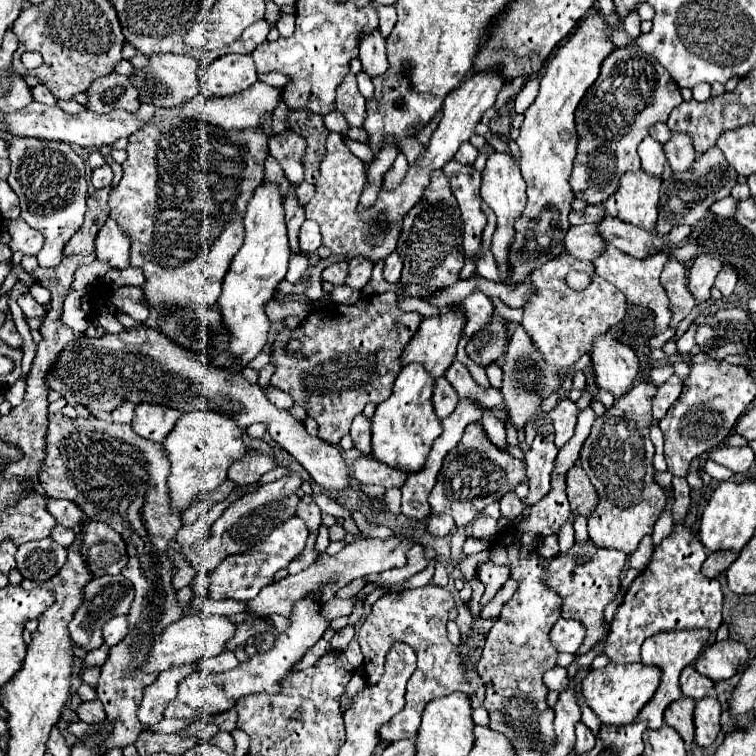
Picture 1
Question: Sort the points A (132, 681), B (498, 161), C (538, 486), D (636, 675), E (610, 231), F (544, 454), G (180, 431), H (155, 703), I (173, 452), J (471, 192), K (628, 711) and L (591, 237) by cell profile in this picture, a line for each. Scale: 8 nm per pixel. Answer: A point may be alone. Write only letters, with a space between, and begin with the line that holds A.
A
B
C F
D K
E
G I
H
J
L

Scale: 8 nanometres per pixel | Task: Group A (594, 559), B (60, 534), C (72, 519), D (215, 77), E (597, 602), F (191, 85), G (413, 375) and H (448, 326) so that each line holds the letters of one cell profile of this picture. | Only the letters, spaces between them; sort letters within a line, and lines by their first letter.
A E
B
C
D
F
G
H

